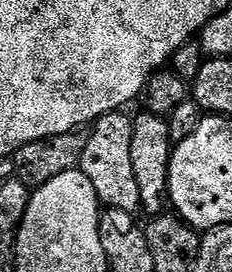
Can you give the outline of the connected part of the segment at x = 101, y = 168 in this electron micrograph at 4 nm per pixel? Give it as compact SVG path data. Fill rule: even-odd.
M125 112L104 114L92 123L85 138L85 147L81 157L80 169L91 180L91 188L95 188L102 207L111 210L122 210L136 215L141 210L139 200L139 183L135 180L135 171L131 165L131 128L133 118Z

